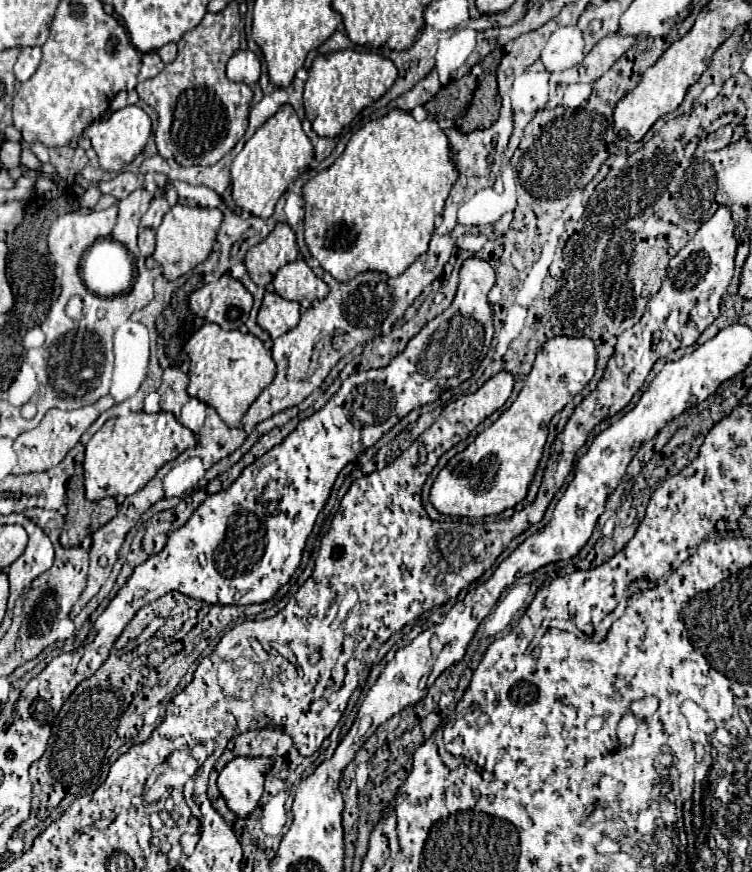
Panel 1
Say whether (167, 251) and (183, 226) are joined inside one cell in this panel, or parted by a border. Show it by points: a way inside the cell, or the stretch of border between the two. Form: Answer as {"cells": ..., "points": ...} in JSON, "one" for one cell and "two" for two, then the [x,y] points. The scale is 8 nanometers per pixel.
{"cells":"one","points":[[176,240]]}

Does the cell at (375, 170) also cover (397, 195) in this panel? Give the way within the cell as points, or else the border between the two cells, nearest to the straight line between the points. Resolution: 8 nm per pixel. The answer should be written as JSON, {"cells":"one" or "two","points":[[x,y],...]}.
{"cells":"one","points":[[396,180]]}

